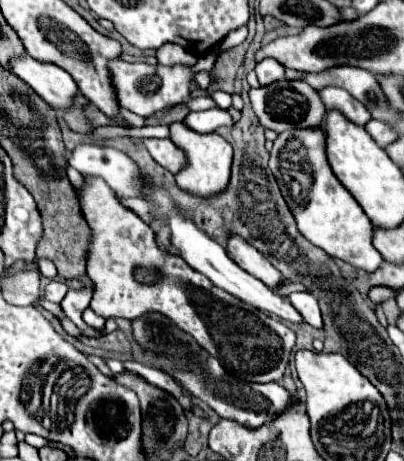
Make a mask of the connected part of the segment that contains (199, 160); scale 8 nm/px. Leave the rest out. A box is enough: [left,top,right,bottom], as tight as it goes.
[169,122,233,196]

